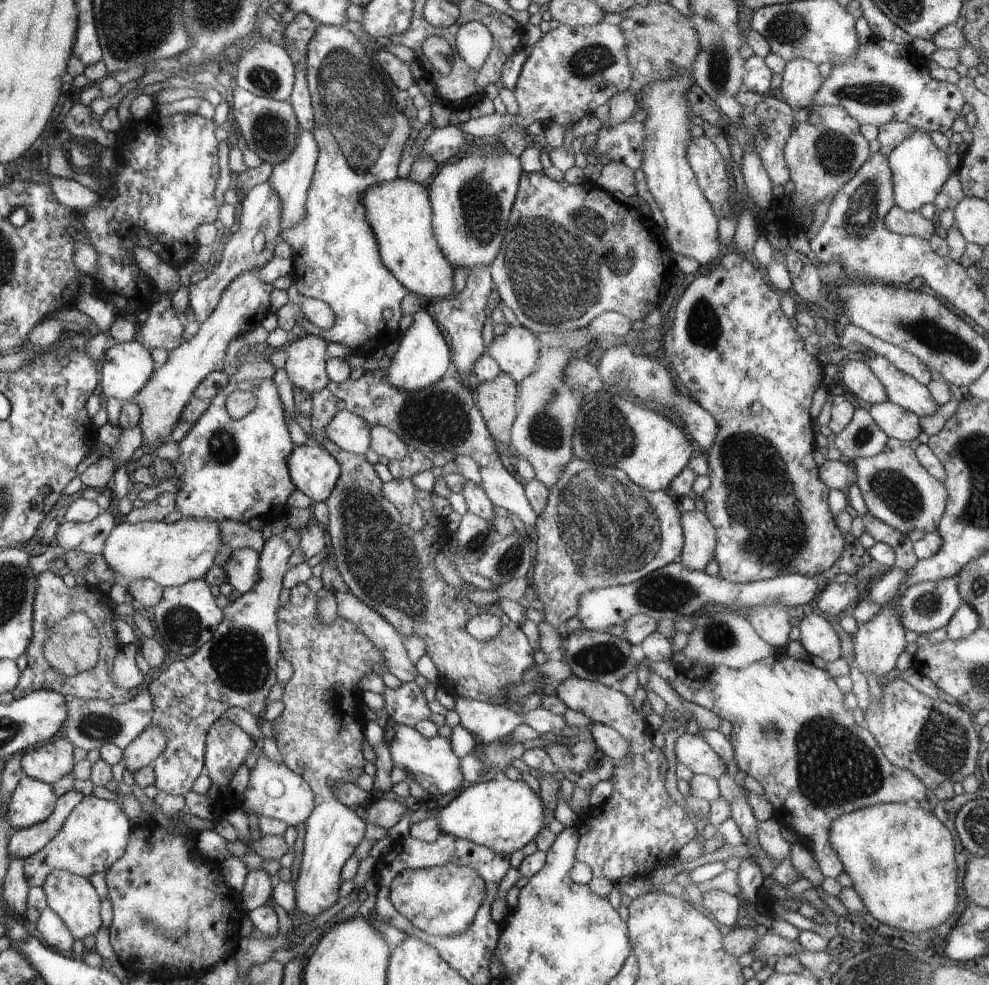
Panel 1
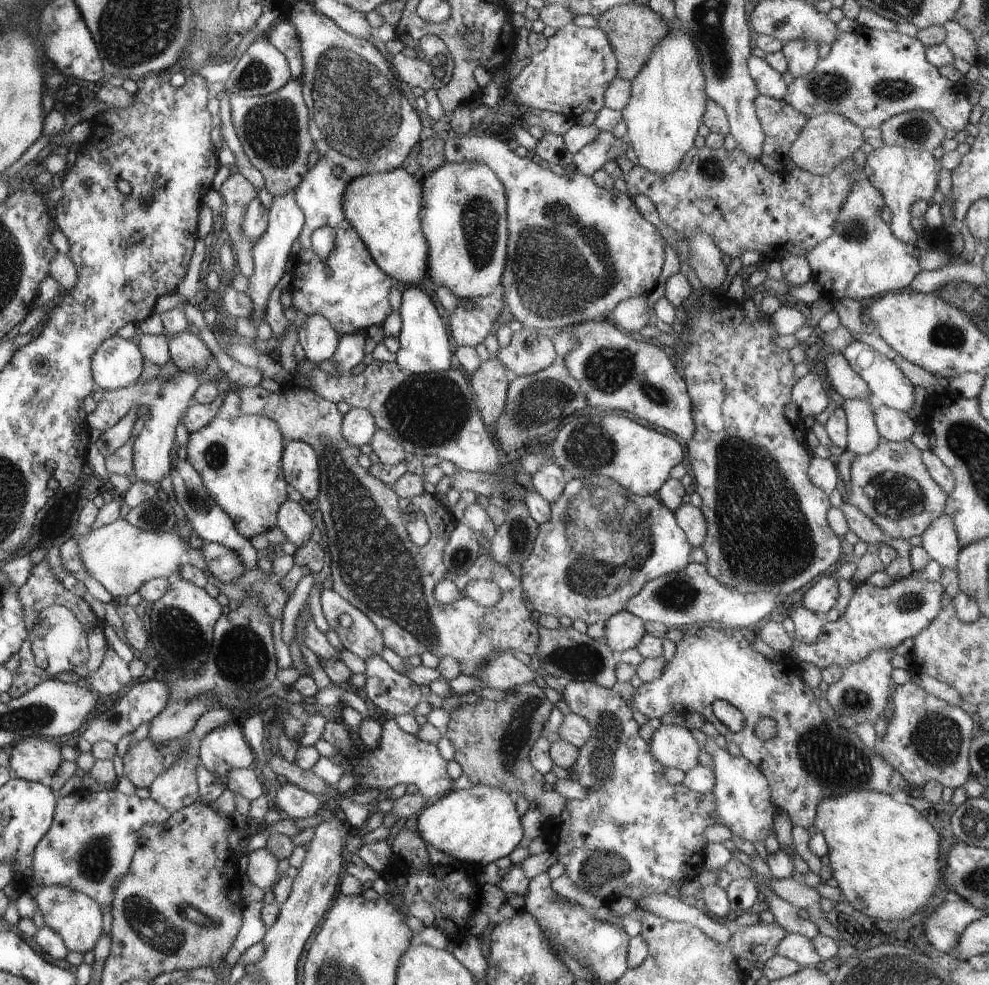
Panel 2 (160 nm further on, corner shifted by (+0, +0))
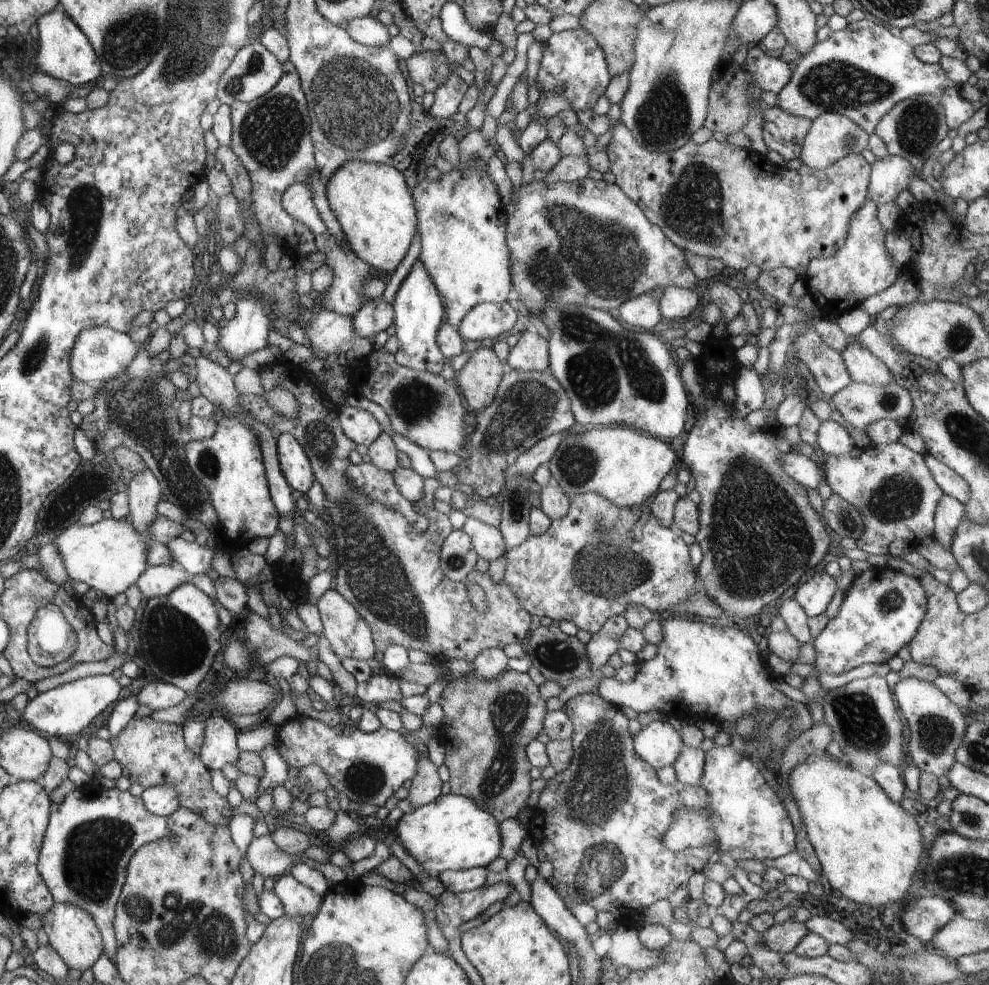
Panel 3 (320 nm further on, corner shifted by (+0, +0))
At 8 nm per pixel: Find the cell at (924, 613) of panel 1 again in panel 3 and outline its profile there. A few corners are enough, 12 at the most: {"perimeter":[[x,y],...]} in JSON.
{"perimeter":[[868,568],[811,641],[815,668],[888,663],[928,610],[920,580]]}

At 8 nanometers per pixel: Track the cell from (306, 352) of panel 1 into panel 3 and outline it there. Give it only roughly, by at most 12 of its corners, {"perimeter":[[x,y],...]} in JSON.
{"perimeter":[[311,313],[302,327],[310,350],[331,358],[353,350],[372,354],[372,343],[354,334],[352,316]]}

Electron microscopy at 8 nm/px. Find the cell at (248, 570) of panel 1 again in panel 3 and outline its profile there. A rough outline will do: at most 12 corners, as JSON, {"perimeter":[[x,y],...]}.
{"perimeter":[[181,536],[165,546],[175,563],[196,576],[214,572],[215,549]]}

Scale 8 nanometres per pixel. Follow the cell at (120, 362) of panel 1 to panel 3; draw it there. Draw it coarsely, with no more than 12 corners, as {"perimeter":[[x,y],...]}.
{"perimeter":[[82,332],[70,354],[74,381],[120,376],[138,356],[127,333]]}

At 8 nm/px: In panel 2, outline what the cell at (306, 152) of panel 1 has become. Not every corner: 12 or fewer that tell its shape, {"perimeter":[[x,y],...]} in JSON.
{"perimeter":[[295,190],[274,197],[269,223],[253,244],[244,291],[249,316],[265,321],[268,298],[286,274],[305,216]]}

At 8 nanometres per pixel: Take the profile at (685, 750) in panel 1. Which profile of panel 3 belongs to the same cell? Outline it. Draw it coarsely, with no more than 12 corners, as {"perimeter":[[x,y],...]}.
{"perimeter":[[674,721],[633,735],[634,751],[656,770],[674,766],[685,745]]}

